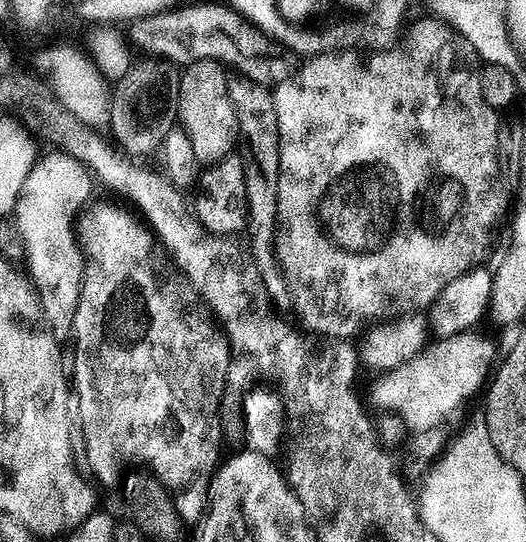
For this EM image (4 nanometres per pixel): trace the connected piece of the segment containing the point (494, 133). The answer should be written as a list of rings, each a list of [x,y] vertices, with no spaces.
[[[427,17],[421,23],[416,23],[412,27],[412,32],[401,41],[397,47],[391,45],[383,49],[369,50],[369,55],[363,55],[360,49],[337,49],[331,53],[318,55],[307,60],[308,63],[299,68],[299,71],[284,83],[275,84],[274,96],[277,109],[278,137],[280,138],[280,172],[278,173],[277,187],[277,219],[276,219],[276,259],[280,264],[280,269],[288,283],[288,294],[290,296],[291,306],[296,306],[296,311],[300,314],[300,319],[309,327],[309,332],[317,331],[332,341],[344,341],[349,338],[348,334],[355,329],[356,323],[352,319],[372,319],[368,321],[387,321],[397,313],[420,313],[425,309],[431,308],[432,302],[458,277],[468,274],[475,267],[481,266],[485,262],[484,258],[488,255],[488,250],[492,247],[492,234],[496,231],[496,226],[500,223],[500,218],[504,215],[504,210],[509,210],[510,199],[508,203],[508,191],[504,188],[504,179],[502,168],[498,165],[498,153],[496,146],[502,137],[500,131],[500,119],[497,108],[486,105],[486,97],[482,97],[482,85],[480,84],[480,72],[477,64],[472,64],[474,52],[463,39],[459,38],[455,31],[435,18]]]

